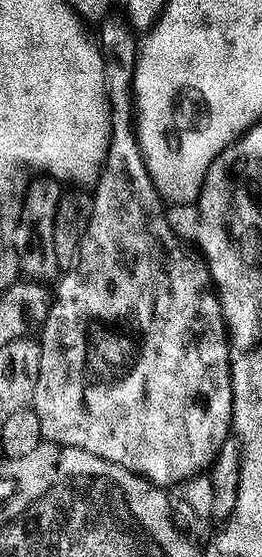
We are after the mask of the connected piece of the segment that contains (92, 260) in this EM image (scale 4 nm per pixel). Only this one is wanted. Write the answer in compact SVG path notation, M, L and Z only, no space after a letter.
M108 16L99 23L100 38L98 37L98 49L104 56L104 89L108 92L108 101L112 103L112 138L108 141L108 155L104 161L104 169L100 172L99 180L94 184L94 191L91 195L92 211L90 212L90 220L86 232L80 241L80 251L76 257L75 266L67 271L68 274L60 283L57 284L56 290L54 286L54 297L51 299L50 305L43 315L44 331L38 334L38 341L41 348L41 367L38 368L38 384L34 388L34 396L32 397L31 409L35 410L38 416L38 424L40 425L40 437L45 443L55 444L58 446L69 446L70 448L78 448L82 452L90 452L94 456L98 456L102 460L106 460L110 464L118 464L122 468L126 468L130 472L134 472L139 478L144 478L148 482L153 482L156 486L167 488L184 482L187 478L195 478L196 475L205 473L211 467L212 463L216 461L216 453L222 448L224 441L230 436L232 430L232 367L233 363L228 362L228 354L230 355L230 339L228 337L228 327L224 325L224 313L220 307L220 301L216 299L216 287L212 285L212 277L208 275L208 265L205 264L203 257L197 256L195 253L187 254L183 250L181 239L174 236L174 232L170 232L170 224L168 223L168 215L166 213L165 203L162 201L156 186L150 180L148 175L148 166L144 163L144 153L140 150L140 142L136 138L136 131L134 129L134 111L133 111L133 96L132 96L132 77L136 71L136 51L138 49L138 40L134 35L133 29L123 17L112 18Z

